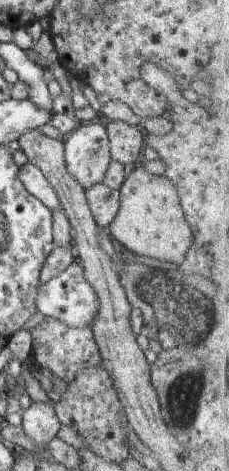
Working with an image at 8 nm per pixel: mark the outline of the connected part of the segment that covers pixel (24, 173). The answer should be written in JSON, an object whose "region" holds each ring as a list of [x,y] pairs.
{"region":[[[28,162],[19,168],[19,178],[28,190],[28,193],[35,195],[51,211],[63,211],[60,199],[56,195],[55,189],[44,177],[44,174],[34,164]]]}

